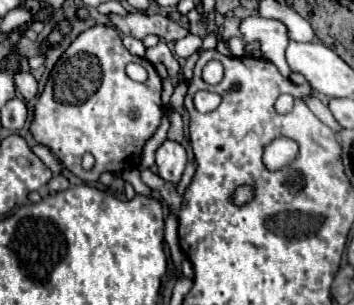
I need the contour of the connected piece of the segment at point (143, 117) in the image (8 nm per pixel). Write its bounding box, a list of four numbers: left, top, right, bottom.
[32,25,162,183]

